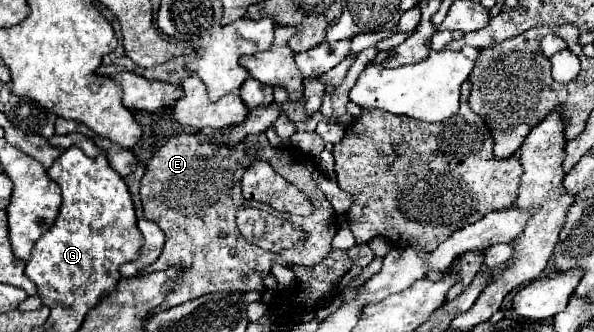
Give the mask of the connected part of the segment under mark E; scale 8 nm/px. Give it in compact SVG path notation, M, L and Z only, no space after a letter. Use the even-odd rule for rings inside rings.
M214 130L210 134L200 132L172 136L162 148L154 152L142 176L140 198L144 204L144 218L160 226L166 242L160 258L150 266L142 268L138 276L166 270L172 266L182 268L176 280L166 282L166 298L160 306L152 308L152 314L164 312L172 306L184 304L210 292L264 292L262 272L270 272L272 262L284 266L302 262L308 266L326 258L332 250L330 244L338 230L338 224L330 202L314 184L314 180L320 176L314 156L306 156L304 152L298 152L298 148L272 148L264 134L248 134L242 142L228 148L216 140L218 134L222 134L222 130ZM260 160L270 162L270 166L276 168L286 178L286 182L294 184L300 192L304 192L314 206L314 212L310 216L288 214L292 222L300 224L308 232L304 244L296 246L296 250L272 254L247 243L236 228L234 214L240 206L246 204L240 192L242 174L248 170L248 166Z

